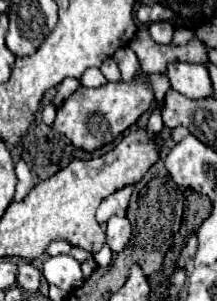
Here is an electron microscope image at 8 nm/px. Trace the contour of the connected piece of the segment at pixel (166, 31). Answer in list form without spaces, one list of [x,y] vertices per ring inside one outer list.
[[[153,23],[147,27],[147,31],[149,31],[149,37],[153,41],[163,43],[163,45],[167,45],[173,37],[173,25],[171,23]]]

